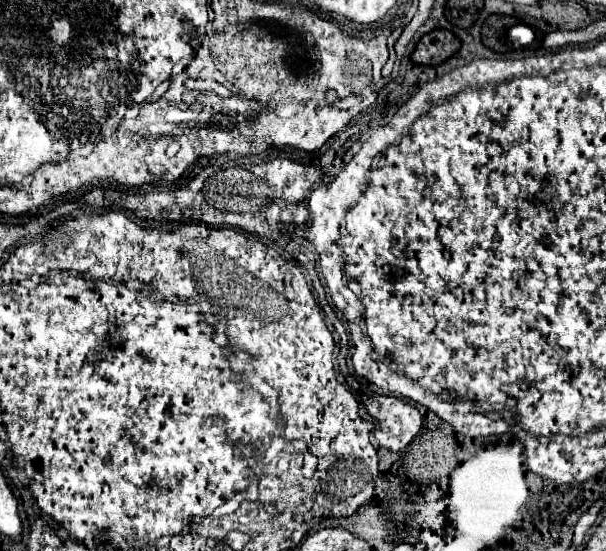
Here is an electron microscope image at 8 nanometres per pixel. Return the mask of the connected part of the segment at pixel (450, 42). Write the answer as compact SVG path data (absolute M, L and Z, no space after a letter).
M433 30L417 42L417 48L411 54L411 60L415 64L437 66L437 64L443 64L453 54L457 54L459 48L461 48L461 42L455 34L451 34L449 30Z

